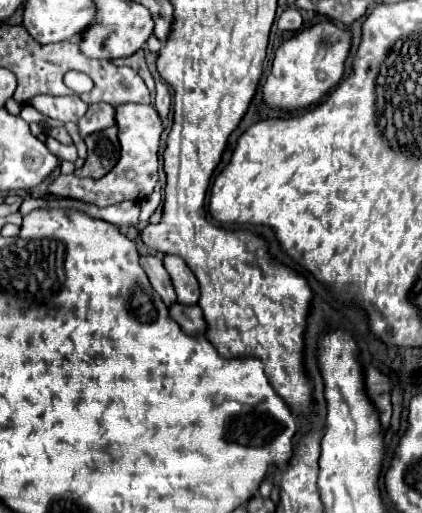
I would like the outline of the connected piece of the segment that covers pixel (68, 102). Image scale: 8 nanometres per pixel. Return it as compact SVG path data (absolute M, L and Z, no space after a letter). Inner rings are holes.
M36 96L30 100L30 106L34 106L44 116L58 120L58 122L78 122L84 114L84 102L78 96Z

